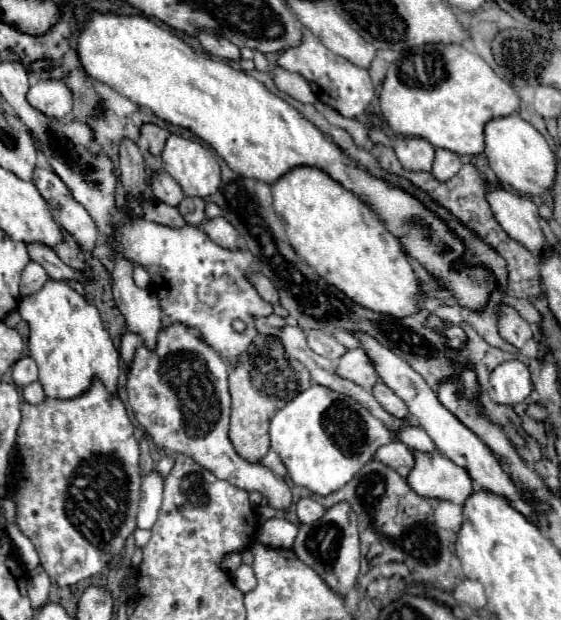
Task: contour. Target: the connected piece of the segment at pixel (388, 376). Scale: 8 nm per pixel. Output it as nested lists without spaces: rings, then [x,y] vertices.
[[[357,333],[357,337],[361,339],[363,343],[363,349],[367,351],[367,355],[371,357],[373,365],[375,365],[375,371],[379,373],[381,381],[391,387],[407,405],[409,413],[419,421],[419,425],[427,431],[427,435],[433,439],[435,447],[445,455],[449,457],[455,465],[463,467],[469,471],[469,477],[473,479],[473,487],[475,489],[487,489],[487,491],[493,491],[505,499],[511,501],[511,505],[521,511],[525,517],[533,517],[533,511],[531,507],[519,497],[511,477],[507,477],[505,469],[501,467],[501,463],[493,457],[493,453],[487,449],[487,445],[483,445],[483,441],[479,441],[479,437],[475,437],[473,431],[469,431],[451,411],[447,411],[443,405],[439,405],[439,399],[435,395],[435,391],[423,381],[423,377],[419,373],[415,373],[401,357],[397,357],[391,349],[379,345],[371,335],[367,333]]]

